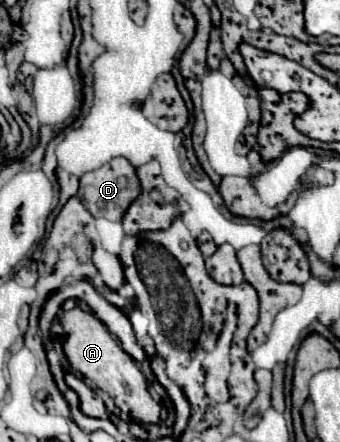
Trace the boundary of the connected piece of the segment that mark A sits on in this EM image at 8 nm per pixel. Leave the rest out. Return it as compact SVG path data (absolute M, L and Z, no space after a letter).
M75 307L71 311L65 311L61 317L63 333L65 333L65 355L75 371L79 371L87 381L97 385L101 391L105 391L117 407L131 415L139 423L157 423L161 415L161 405L151 397L147 379L139 371L133 357L129 357L117 337L109 333L109 329L99 321L93 313L83 311L81 307Z

